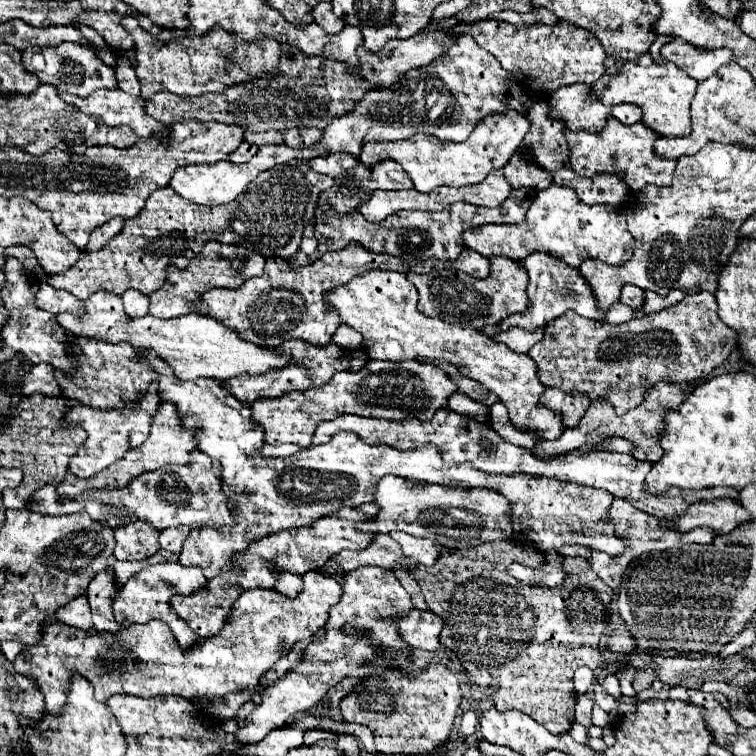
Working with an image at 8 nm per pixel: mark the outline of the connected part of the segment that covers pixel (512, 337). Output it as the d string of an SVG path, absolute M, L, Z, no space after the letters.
M512 327L512 329L500 331L498 335L494 335L492 341L508 345L512 351L528 353L528 349L532 349L532 345L540 343L542 337L544 337L544 329L542 327L540 329L534 329L534 331L526 331L526 329L520 329L520 327Z

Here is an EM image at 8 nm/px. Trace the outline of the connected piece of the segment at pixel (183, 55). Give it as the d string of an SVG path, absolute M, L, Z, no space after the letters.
M134 17L124 19L126 31L136 41L136 75L142 87L142 99L150 99L158 91L168 91L178 97L196 97L204 93L220 93L232 85L274 77L280 61L280 45L272 39L242 41L224 29L214 29L204 37L180 37L168 47L158 43L150 33L138 27Z

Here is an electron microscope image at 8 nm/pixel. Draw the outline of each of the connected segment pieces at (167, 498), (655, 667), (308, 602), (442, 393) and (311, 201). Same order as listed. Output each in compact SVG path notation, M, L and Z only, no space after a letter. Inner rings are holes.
M200 451L192 453L192 463L186 467L180 465L166 465L162 469L142 473L140 477L132 479L130 487L122 489L90 489L80 497L64 497L56 493L52 485L46 487L46 513L48 515L68 515L88 511L94 521L104 521L112 529L118 525L128 525L128 521L148 521L158 531L168 527L186 525L190 529L202 527L228 527L234 525L230 515L228 497L222 491L222 481L212 471L211 458ZM94 501L94 507L90 503ZM120 521L120 523L118 523Z
M742 651L732 657L718 657L718 655L706 655L706 657L698 657L698 659L696 657L694 659L692 657L674 657L674 659L654 657L650 661L648 669L636 671L632 685L636 691L642 691L642 689L648 689L654 683L654 679L658 677L666 685L688 685L690 689L696 689L706 681L730 681L736 673L740 673L744 669L744 663L746 663L746 657Z
M318 571L304 575L304 591L296 599L272 589L248 589L234 601L230 611L232 621L226 623L218 635L206 637L190 651L178 647L168 625L162 621L130 625L116 635L98 635L96 631L86 633L54 619L46 625L42 641L18 653L14 669L38 683L46 699L46 711L54 717L58 717L66 705L74 671L90 681L98 701L106 701L122 691L136 697L178 695L190 701L200 697L224 697L242 689L254 691L258 679L284 655L280 641L292 647L296 641L312 637L324 627L328 609L338 603L338 595L338 583Z
M370 359L368 365L358 371L340 371L332 381L304 389L284 393L280 397L262 397L252 403L252 419L264 427L268 445L294 443L300 447L310 447L316 427L322 421L336 419L340 415L362 415L362 417L382 417L390 421L402 421L416 417L428 421L436 409L448 409L448 399L458 391L450 381L448 373L432 363L422 361L378 361Z
M290 161L290 163L278 165L278 167L272 167L264 173L260 173L254 179L254 189L240 193L240 197L228 205L202 209L200 205L192 205L192 201L184 201L184 197L180 197L172 187L162 187L156 193L152 193L152 197L148 197L146 207L138 217L124 221L122 231L116 237L112 237L104 249L100 249L96 253L82 251L80 261L72 269L68 269L60 275L50 275L48 283L56 289L70 291L72 295L76 295L82 301L86 301L92 293L96 293L100 289L116 293L116 295L122 295L130 287L134 287L142 293L154 293L156 289L160 289L164 285L166 269L170 265L188 265L188 261L192 257L196 257L202 251L204 243L208 243L208 241L242 245L242 247L248 247L248 249L260 253L262 257L290 259L300 247L304 225L314 215L318 193L322 189L330 189L332 185L334 185L332 177L312 171L306 161Z

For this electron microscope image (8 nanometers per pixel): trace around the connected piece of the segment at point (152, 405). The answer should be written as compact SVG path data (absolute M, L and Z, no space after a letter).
M152 381L152 385L148 387L148 391L142 397L142 403L138 407L122 407L122 409L102 411L102 409L88 407L88 405L76 405L68 411L64 425L78 423L88 433L88 441L82 445L82 449L90 455L90 477L96 475L98 471L106 469L114 461L122 459L128 449L138 447L142 441L146 441L146 437L150 433L150 423L152 423L152 417L154 417L158 405L160 405L160 395L156 393L156 381Z

